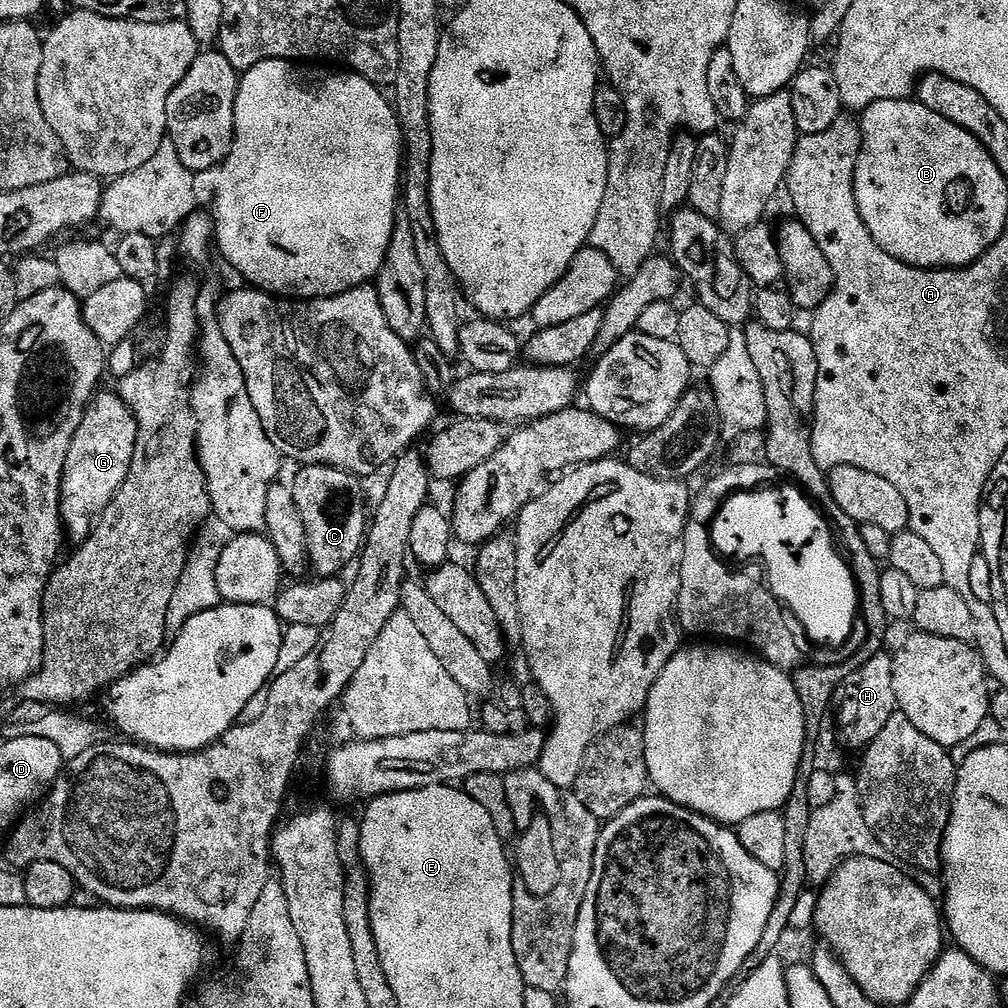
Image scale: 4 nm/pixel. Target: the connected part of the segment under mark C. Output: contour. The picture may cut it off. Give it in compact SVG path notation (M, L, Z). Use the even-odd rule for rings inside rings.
M310 464L301 467L299 471L290 487L298 514L306 526L311 571L320 578L339 577L340 571L359 557L370 524L370 508L364 505L361 477L325 464Z

